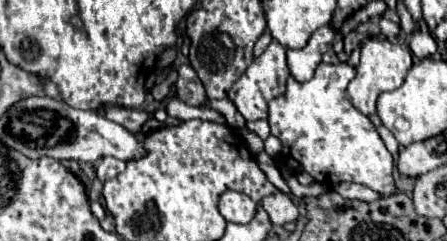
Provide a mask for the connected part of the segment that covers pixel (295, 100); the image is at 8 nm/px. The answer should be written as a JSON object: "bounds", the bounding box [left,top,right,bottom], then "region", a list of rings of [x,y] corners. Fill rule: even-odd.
{"bounds":[268,64,396,196],"region":[[[320,64],[314,72],[314,76],[306,82],[298,82],[296,78],[288,78],[286,92],[278,98],[274,98],[268,104],[268,122],[270,122],[270,134],[280,138],[282,142],[282,154],[280,160],[282,164],[298,174],[298,172],[308,172],[316,182],[324,182],[328,186],[338,186],[340,182],[356,182],[364,184],[382,196],[390,196],[396,192],[394,186],[394,158],[386,150],[376,126],[370,122],[368,116],[360,114],[348,100],[346,88],[348,82],[354,78],[356,70],[350,64]]]}

